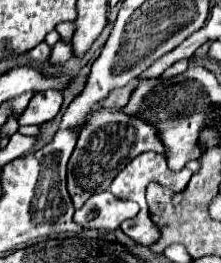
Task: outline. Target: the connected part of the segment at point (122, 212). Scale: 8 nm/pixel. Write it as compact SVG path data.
M100 192L86 200L86 204L74 212L74 222L92 230L118 230L120 224L138 212L138 204L120 200L112 192Z

